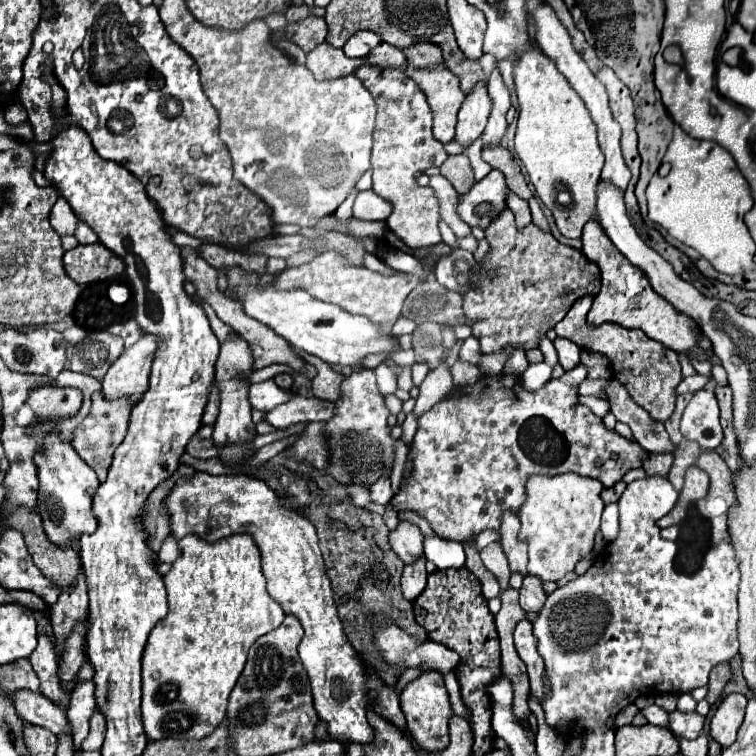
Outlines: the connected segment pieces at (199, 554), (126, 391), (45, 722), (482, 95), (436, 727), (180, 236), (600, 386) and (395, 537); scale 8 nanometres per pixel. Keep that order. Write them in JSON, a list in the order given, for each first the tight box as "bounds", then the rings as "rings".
[{"bounds":[142,533,286,741],"rings":[[[238,533],[238,535],[230,535],[230,537],[214,541],[214,543],[206,543],[200,537],[186,535],[184,539],[178,541],[178,549],[180,549],[180,557],[172,563],[170,571],[164,575],[164,585],[166,585],[166,593],[168,593],[168,615],[154,625],[154,629],[148,637],[146,649],[144,649],[144,657],[142,657],[142,721],[144,721],[144,729],[146,729],[146,735],[150,741],[160,741],[160,739],[168,739],[168,737],[178,739],[178,741],[208,737],[216,729],[216,725],[222,723],[222,719],[226,715],[228,697],[230,697],[230,693],[232,693],[232,689],[234,689],[234,685],[236,685],[236,681],[244,669],[248,649],[252,647],[252,643],[258,637],[280,627],[280,623],[284,621],[284,615],[286,615],[282,611],[282,607],[266,591],[266,579],[260,571],[260,553],[258,553],[258,547],[254,545],[250,535]]]},{"bounds":[102,335,158,403],"rings":[[[142,335],[138,343],[124,349],[124,353],[110,365],[108,373],[102,379],[102,393],[106,399],[114,401],[120,397],[128,397],[134,403],[138,403],[148,385],[150,365],[154,361],[158,341],[150,335]]]},{"bounds":[10,691,72,739],"rings":[[[18,691],[10,695],[16,707],[16,713],[28,723],[50,729],[58,739],[62,735],[72,735],[72,727],[68,723],[66,711],[54,705],[44,695],[36,695],[32,691]]]},{"bounds":[454,85,490,147],"rings":[[[476,85],[474,93],[470,93],[458,113],[456,137],[454,141],[470,147],[482,133],[490,115],[490,97],[486,93],[486,85]]]},{"bounds":[400,671,452,753],"rings":[[[422,671],[418,679],[406,685],[406,689],[400,693],[400,707],[408,721],[408,731],[414,737],[414,741],[428,753],[446,749],[448,745],[448,721],[452,717],[448,691],[444,685],[444,677],[438,671]]]},{"bounds":[172,231,204,251],"rings":[[[180,231],[174,233],[172,239],[174,239],[174,243],[180,245],[180,247],[192,247],[192,249],[196,249],[196,251],[204,245],[200,239],[196,239],[196,237],[192,237],[192,235],[186,235],[186,233],[180,233]]]},{"bounds":[578,379,608,397],"rings":[[[584,379],[580,385],[578,385],[578,393],[580,395],[592,395],[592,397],[598,397],[604,393],[604,385],[608,381],[606,379]]]},{"bounds":[388,521,424,563],"rings":[[[400,521],[398,527],[394,531],[390,531],[388,537],[392,551],[404,561],[404,563],[412,563],[422,555],[422,541],[424,535],[420,533],[418,525],[412,525],[408,521]]]}]

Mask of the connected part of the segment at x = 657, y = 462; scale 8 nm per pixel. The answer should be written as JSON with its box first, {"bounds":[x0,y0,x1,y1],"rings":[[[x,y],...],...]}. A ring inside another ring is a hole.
{"bounds":[642,453,672,475],"rings":[[[648,453],[646,459],[642,459],[642,467],[646,475],[666,475],[672,465],[672,453]]]}

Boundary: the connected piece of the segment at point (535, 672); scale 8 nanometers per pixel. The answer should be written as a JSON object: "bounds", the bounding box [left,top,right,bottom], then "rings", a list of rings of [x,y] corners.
{"bounds":[514,619,548,701],"rings":[[[522,619],[516,625],[514,631],[514,645],[516,651],[520,655],[520,659],[526,663],[528,667],[528,675],[530,675],[530,691],[536,699],[542,701],[544,693],[548,693],[548,687],[544,683],[544,665],[542,665],[542,657],[536,651],[536,641],[532,635],[532,623]]]}

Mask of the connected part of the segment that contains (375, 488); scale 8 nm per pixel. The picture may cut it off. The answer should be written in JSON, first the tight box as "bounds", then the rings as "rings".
{"bounds":[370,479,392,505],"rings":[[[378,479],[372,487],[370,487],[370,499],[372,503],[378,503],[378,505],[386,505],[390,503],[392,499],[392,489],[390,489],[390,481],[388,479]]]}

